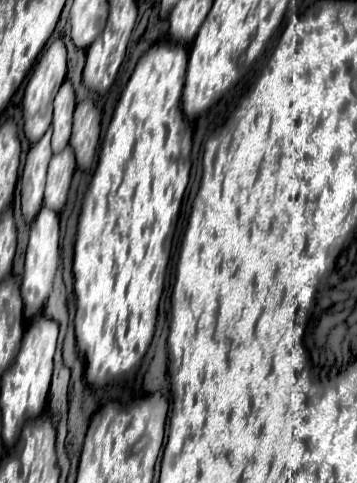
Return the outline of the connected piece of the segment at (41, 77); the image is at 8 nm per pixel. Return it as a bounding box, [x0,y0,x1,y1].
[22,39,66,143]

